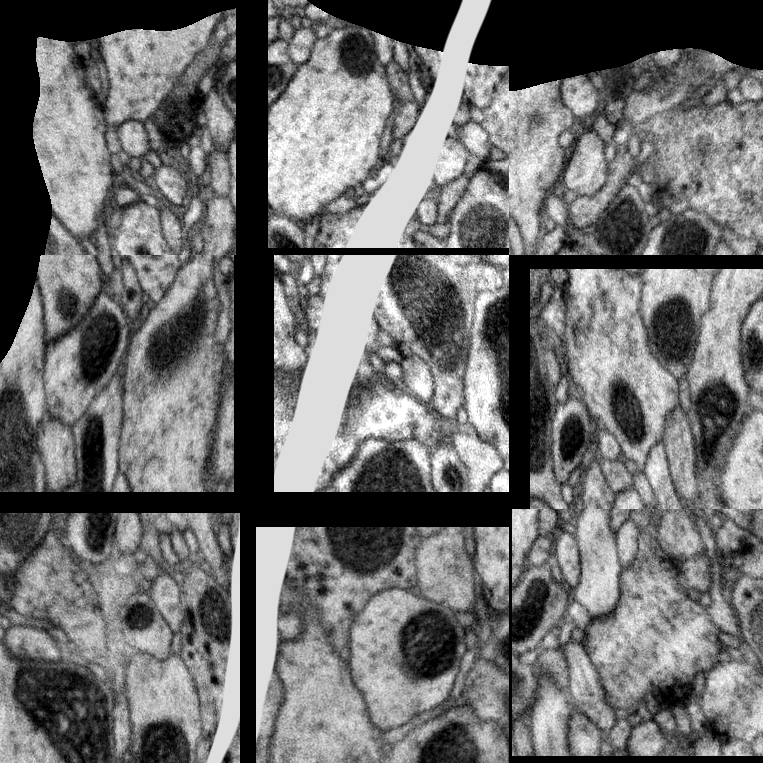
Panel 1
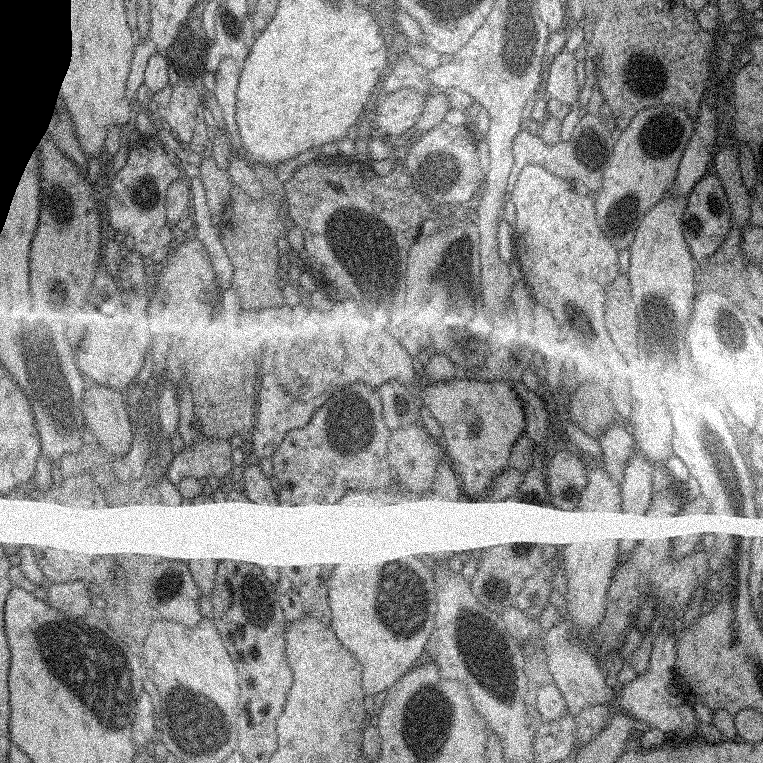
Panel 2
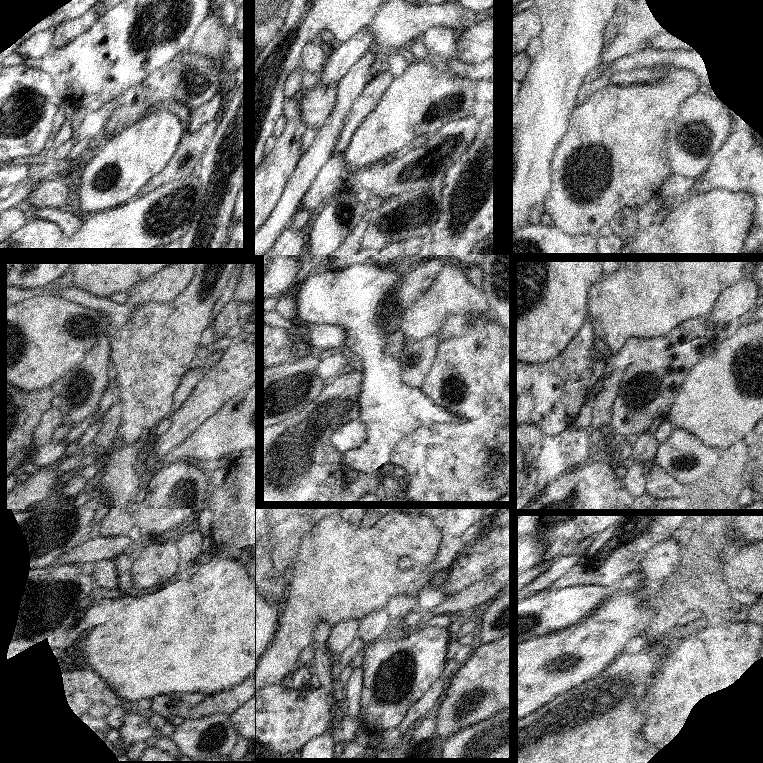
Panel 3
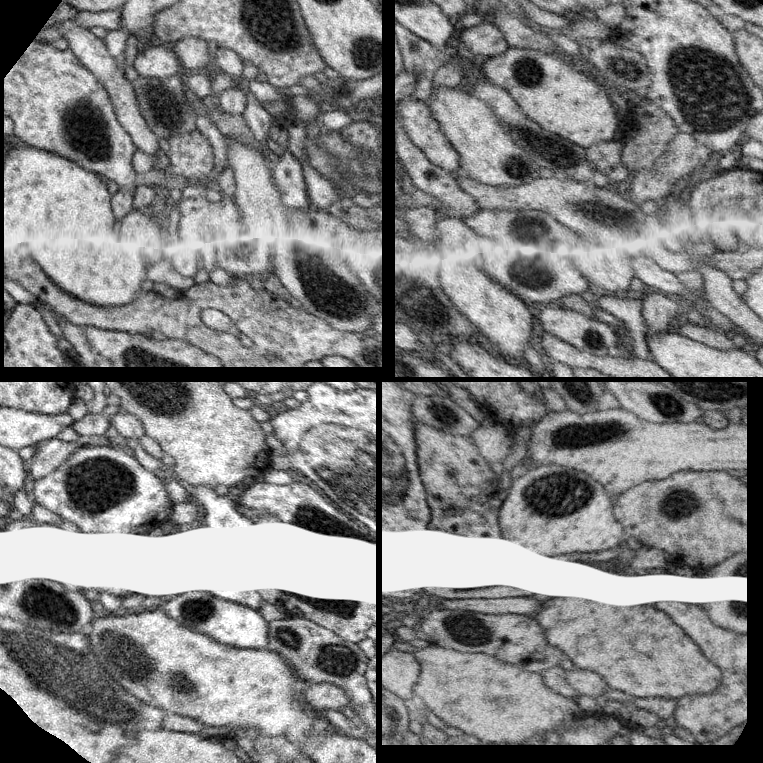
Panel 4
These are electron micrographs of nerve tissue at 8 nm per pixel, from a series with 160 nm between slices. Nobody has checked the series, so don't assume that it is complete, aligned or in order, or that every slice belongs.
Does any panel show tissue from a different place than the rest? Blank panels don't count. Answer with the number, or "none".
none

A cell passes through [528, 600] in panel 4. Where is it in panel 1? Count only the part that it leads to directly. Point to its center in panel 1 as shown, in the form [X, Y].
[173, 380]

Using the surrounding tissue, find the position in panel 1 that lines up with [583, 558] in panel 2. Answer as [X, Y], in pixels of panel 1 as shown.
[590, 604]

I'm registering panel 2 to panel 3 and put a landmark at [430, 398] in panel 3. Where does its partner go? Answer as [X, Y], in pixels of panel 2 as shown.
[364, 395]

